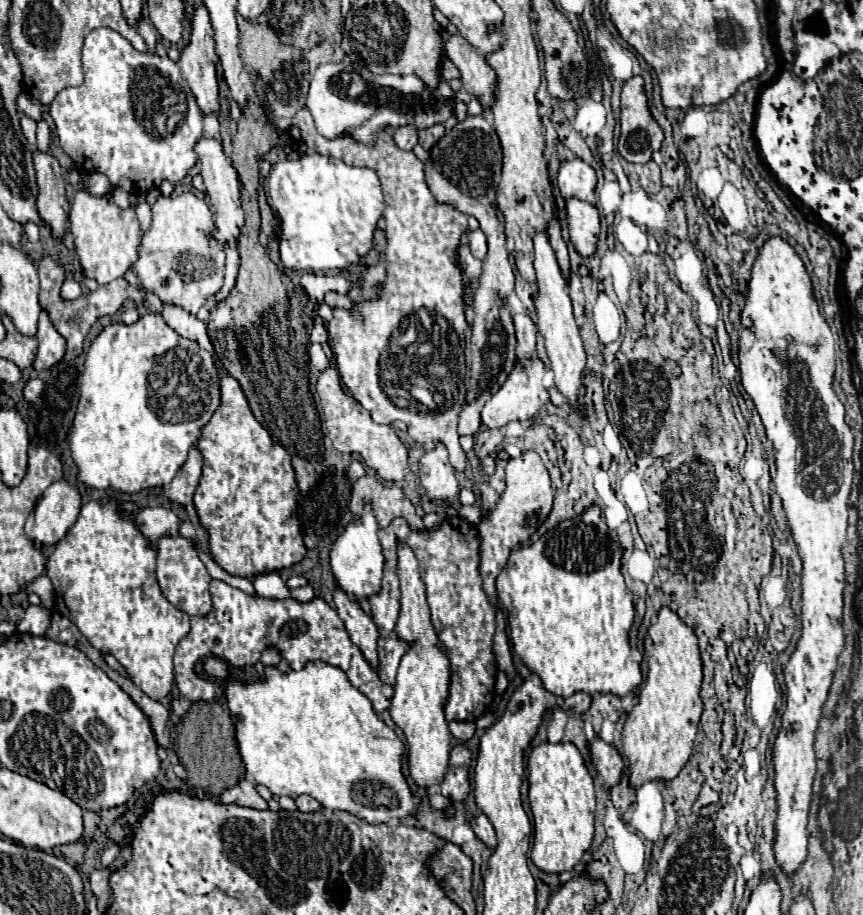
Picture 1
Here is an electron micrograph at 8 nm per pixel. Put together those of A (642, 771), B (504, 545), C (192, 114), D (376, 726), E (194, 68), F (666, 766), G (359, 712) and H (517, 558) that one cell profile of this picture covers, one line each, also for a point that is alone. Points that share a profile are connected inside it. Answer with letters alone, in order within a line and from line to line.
A F
B
C
D G
E
H

